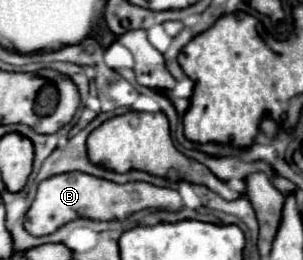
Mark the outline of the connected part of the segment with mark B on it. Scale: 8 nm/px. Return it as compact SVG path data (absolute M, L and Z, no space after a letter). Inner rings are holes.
M61 173L57 177L49 177L39 183L33 205L29 207L25 217L25 229L31 235L51 235L59 227L63 227L65 223L77 217L87 217L97 221L125 219L131 213L141 211L145 207L177 211L183 207L183 201L175 189L155 187L143 181L131 181L131 183L119 185L113 181L105 181L101 177L93 177L89 173Z

